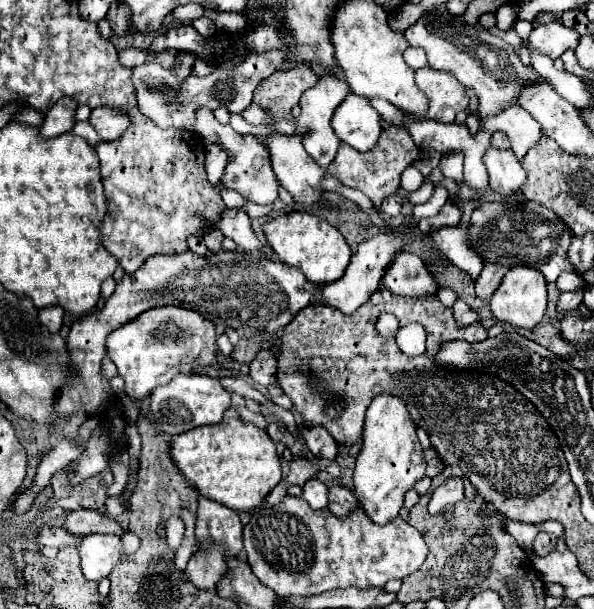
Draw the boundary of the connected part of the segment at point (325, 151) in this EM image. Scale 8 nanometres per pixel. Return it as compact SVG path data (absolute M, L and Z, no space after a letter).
M325 74L319 78L319 82L313 88L303 92L303 96L301 96L299 124L309 128L309 134L303 138L303 146L321 168L327 168L331 164L331 158L335 158L335 154L337 154L339 138L335 136L335 132L331 128L331 116L333 116L335 108L347 98L347 94L349 94L349 86L345 80L339 80L335 74Z

